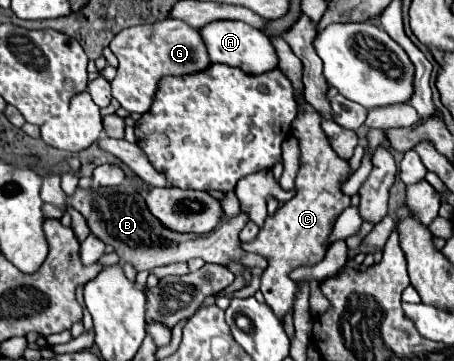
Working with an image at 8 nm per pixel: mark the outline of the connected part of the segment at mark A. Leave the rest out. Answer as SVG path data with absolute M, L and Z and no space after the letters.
M214 20L214 22L208 22L206 26L200 28L200 36L206 44L206 50L208 50L208 56L212 62L238 66L248 74L262 74L264 70L272 70L274 66L278 66L278 56L274 54L274 48L270 46L268 36L262 30L252 28L244 22Z

